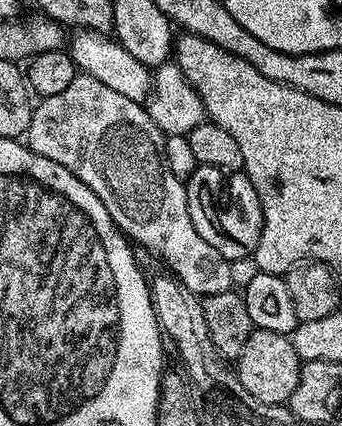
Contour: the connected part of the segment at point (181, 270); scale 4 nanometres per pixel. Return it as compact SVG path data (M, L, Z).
M78 74L67 90L44 97L34 107L27 147L35 154L51 158L51 162L59 162L59 166L71 170L71 174L82 180L96 194L99 202L107 206L107 214L111 214L126 237L134 245L141 244L137 246L144 251L152 252L187 290L204 298L228 292L234 287L230 261L225 260L211 242L199 238L199 230L195 230L195 222L191 222L185 184L171 174L165 161L165 136L159 126L151 122L151 114L144 103L123 98L123 94L111 90L111 86L103 86L99 78Z

